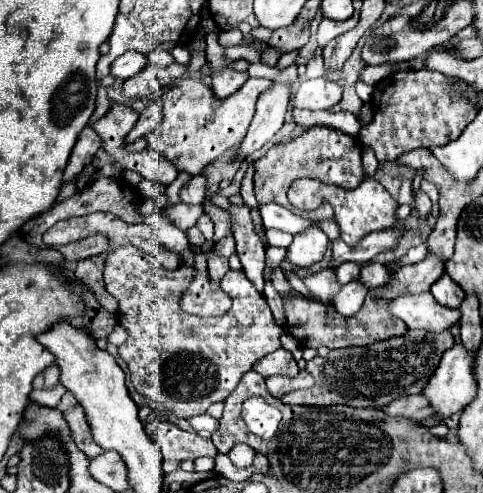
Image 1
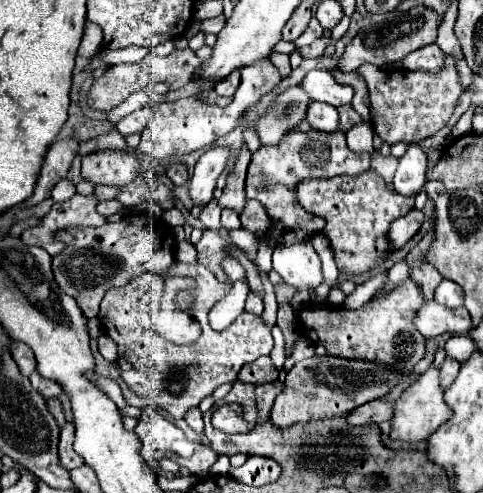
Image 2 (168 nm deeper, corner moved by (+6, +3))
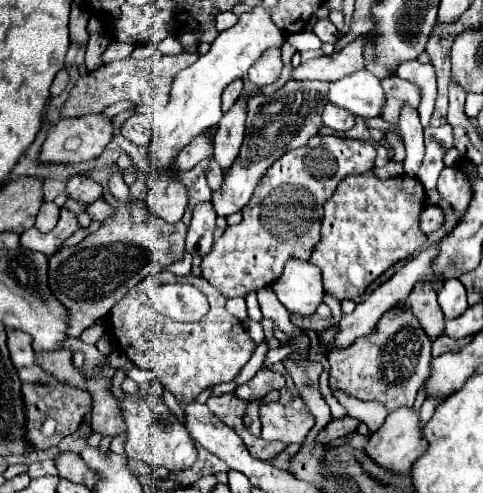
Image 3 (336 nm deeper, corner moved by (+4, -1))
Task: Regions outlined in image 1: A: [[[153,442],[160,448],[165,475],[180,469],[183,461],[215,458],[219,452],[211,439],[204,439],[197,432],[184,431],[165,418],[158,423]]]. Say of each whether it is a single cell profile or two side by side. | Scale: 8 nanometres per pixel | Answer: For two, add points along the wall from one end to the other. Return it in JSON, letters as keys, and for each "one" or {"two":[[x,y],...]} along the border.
{"A":"one"}

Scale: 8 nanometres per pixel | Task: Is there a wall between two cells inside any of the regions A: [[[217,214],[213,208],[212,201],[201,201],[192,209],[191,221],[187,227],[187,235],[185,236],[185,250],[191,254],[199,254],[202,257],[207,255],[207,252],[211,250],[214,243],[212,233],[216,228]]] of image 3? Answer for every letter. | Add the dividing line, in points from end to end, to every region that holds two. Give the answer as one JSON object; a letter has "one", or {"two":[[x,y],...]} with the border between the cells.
{"A":"one"}

